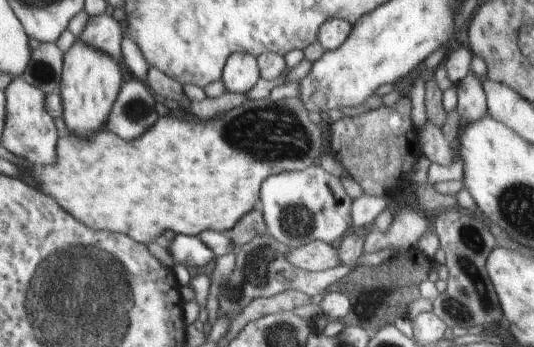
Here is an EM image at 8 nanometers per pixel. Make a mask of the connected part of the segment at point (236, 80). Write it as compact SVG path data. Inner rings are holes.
M235 52L227 58L222 71L225 91L235 94L247 93L260 79L256 57L247 52Z

